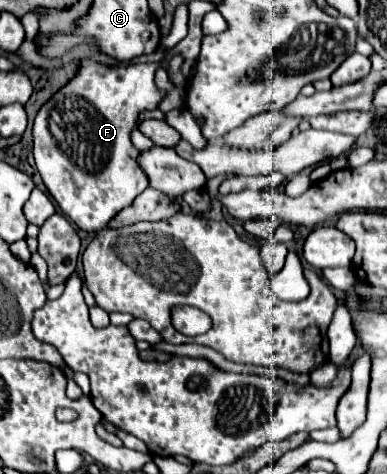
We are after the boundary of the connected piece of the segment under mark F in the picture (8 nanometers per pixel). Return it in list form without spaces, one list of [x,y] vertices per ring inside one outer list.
[[[84,60],[78,76],[70,80],[70,84],[66,84],[62,90],[58,90],[40,108],[34,120],[36,168],[64,216],[68,216],[84,232],[102,230],[118,210],[130,206],[130,202],[134,202],[134,198],[148,186],[148,178],[144,176],[140,166],[136,166],[138,150],[130,142],[130,130],[136,126],[138,114],[142,110],[154,110],[162,98],[160,90],[154,84],[156,66],[166,68],[168,62],[108,68]]]

